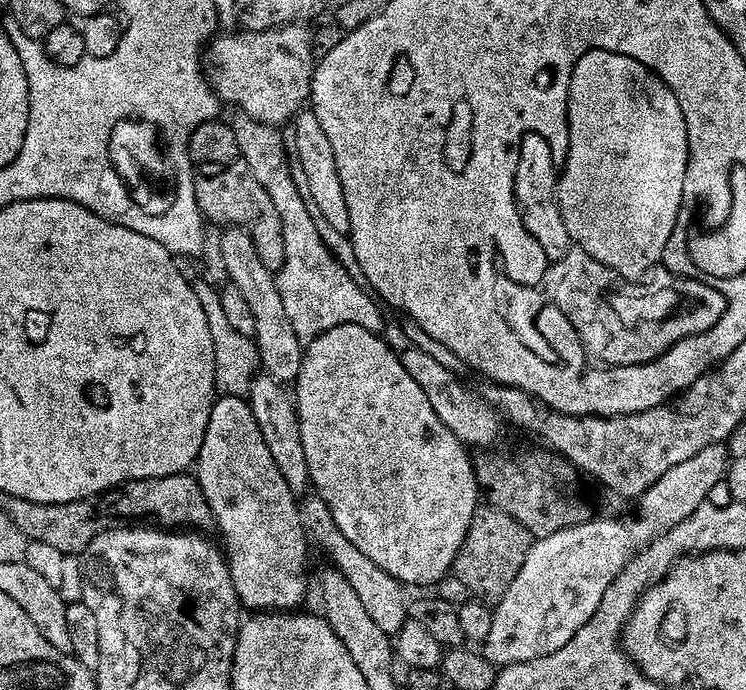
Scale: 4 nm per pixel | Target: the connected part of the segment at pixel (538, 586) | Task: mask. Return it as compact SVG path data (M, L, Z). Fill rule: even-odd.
M711 444L706 446L706 450L698 450L698 454L694 454L694 458L690 458L686 462L678 462L678 466L668 470L662 478L658 478L658 482L654 482L654 486L650 486L638 497L640 509L636 512L633 520L592 520L587 519L585 522L572 525L571 528L563 528L549 536L541 536L533 543L532 549L526 554L526 562L522 562L522 570L518 570L518 574L514 578L514 582L510 582L510 586L506 590L506 594L492 608L492 621L490 622L490 634L486 634L482 645L482 655L485 660L491 662L494 666L503 666L505 664L517 664L518 662L530 662L534 658L542 658L546 654L554 654L554 650L558 650L562 646L566 646L566 642L570 642L570 638L574 638L574 634L579 628L586 623L594 614L594 610L598 610L598 602L602 602L602 594L606 594L606 586L610 586L610 582L614 582L614 578L625 566L628 561L636 555L637 552L648 547L657 536L661 536L663 532L668 532L677 524L686 519L690 514L694 514L694 510L698 510L700 504L705 503L709 499L708 496L716 488L716 483L725 479L730 463L727 447L724 444Z

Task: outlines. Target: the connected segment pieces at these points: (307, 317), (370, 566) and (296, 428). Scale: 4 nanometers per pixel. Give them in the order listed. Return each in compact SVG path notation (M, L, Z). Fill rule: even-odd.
M243 114L237 117L231 125L238 150L242 150L246 166L250 166L250 174L254 174L254 178L262 182L262 190L270 194L270 202L274 202L278 219L282 221L286 262L282 262L282 270L275 273L275 280L293 333L301 342L311 342L315 336L343 324L362 326L362 330L379 333L385 327L386 320L380 317L377 301L361 287L357 277L351 276L337 263L334 254L330 254L322 242L318 226L314 226L314 218L310 218L309 201L298 190L286 158L283 131L277 125L263 124Z
M305 495L299 501L299 506L300 521L305 533L310 537L311 543L315 547L317 544L322 551L328 552L329 558L332 559L329 561L345 576L347 582L350 582L359 601L364 604L370 620L378 626L378 629L384 631L389 638L395 637L401 626L404 625L404 621L408 619L406 599L404 600L405 589L400 581L395 580L390 574L386 574L378 566L374 566L374 562L370 562L370 558L366 558L366 554L362 554L362 550L358 550L358 546L354 546L354 542L350 542L350 538L346 538L346 534L342 534L342 530L338 530L338 522L334 522L334 518L321 496Z
M260 374L252 381L248 401L255 421L262 432L262 440L266 445L278 472L282 475L291 492L297 496L307 493L310 486L309 468L306 466L306 454L302 447L301 428L297 420L293 399L281 389L274 378Z

